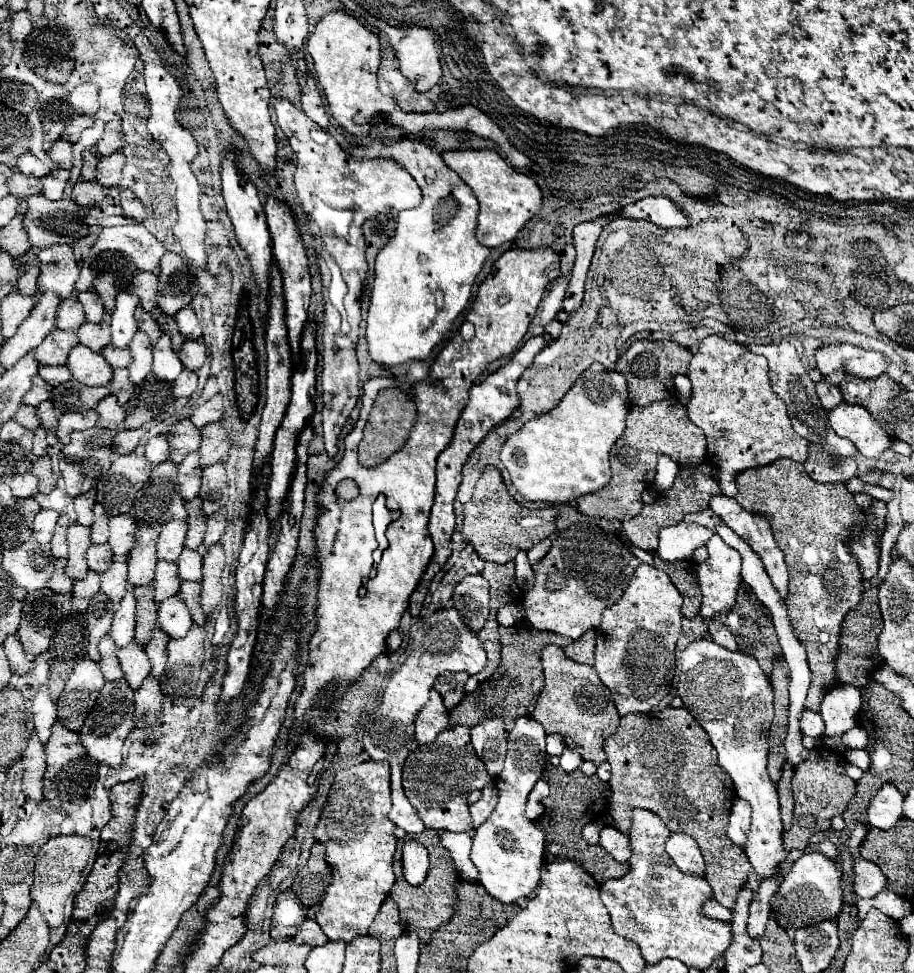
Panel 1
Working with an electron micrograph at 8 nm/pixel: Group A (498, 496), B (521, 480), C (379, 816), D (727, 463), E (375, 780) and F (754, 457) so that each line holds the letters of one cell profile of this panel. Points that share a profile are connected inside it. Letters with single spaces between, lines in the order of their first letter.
A
B
C E
D F

